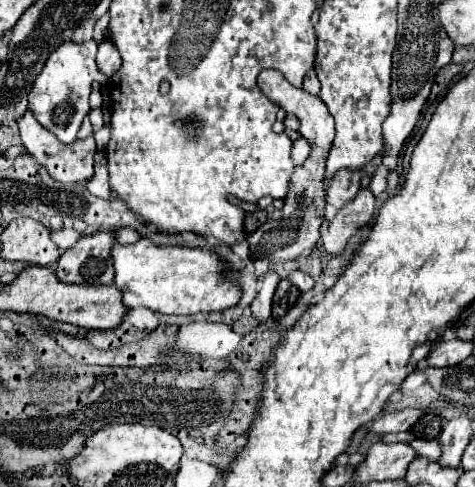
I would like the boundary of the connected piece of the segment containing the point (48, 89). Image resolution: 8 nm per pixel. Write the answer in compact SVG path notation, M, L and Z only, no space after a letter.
M63 43L53 55L49 55L43 71L37 75L31 91L29 91L29 109L37 117L37 121L51 131L61 143L73 143L77 139L77 131L81 127L83 117L89 113L89 93L91 83L101 81L107 84L109 79L97 71L95 67L97 43Z

